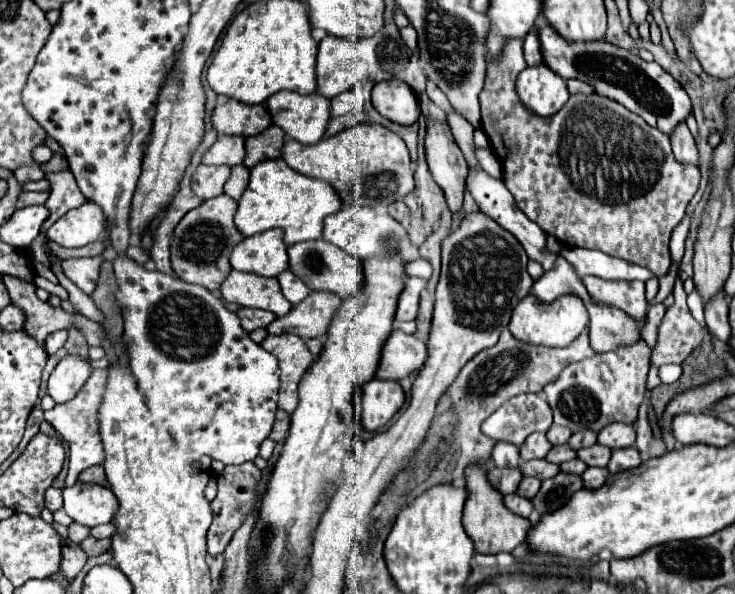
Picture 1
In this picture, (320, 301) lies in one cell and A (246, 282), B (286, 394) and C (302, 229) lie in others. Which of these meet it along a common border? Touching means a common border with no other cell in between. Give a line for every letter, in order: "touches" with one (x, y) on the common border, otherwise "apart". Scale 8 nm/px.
A: touches (287, 313)
B: touches (288, 332)
C: apart

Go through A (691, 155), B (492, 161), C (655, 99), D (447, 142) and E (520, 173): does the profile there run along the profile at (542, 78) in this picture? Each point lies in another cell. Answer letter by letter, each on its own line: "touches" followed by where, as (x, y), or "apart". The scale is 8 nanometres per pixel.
A: apart
B: apart
C: touches (554, 71)
D: apart
E: touches (523, 105)

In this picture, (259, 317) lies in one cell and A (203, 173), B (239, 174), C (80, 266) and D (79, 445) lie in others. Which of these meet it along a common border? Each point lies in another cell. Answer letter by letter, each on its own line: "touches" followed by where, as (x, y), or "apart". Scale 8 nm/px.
A: apart
B: apart
C: apart
D: apart

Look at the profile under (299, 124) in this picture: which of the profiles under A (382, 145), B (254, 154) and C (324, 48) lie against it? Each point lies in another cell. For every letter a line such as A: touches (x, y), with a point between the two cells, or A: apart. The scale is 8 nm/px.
A: touches (301, 143)
B: touches (280, 127)
C: touches (321, 95)

